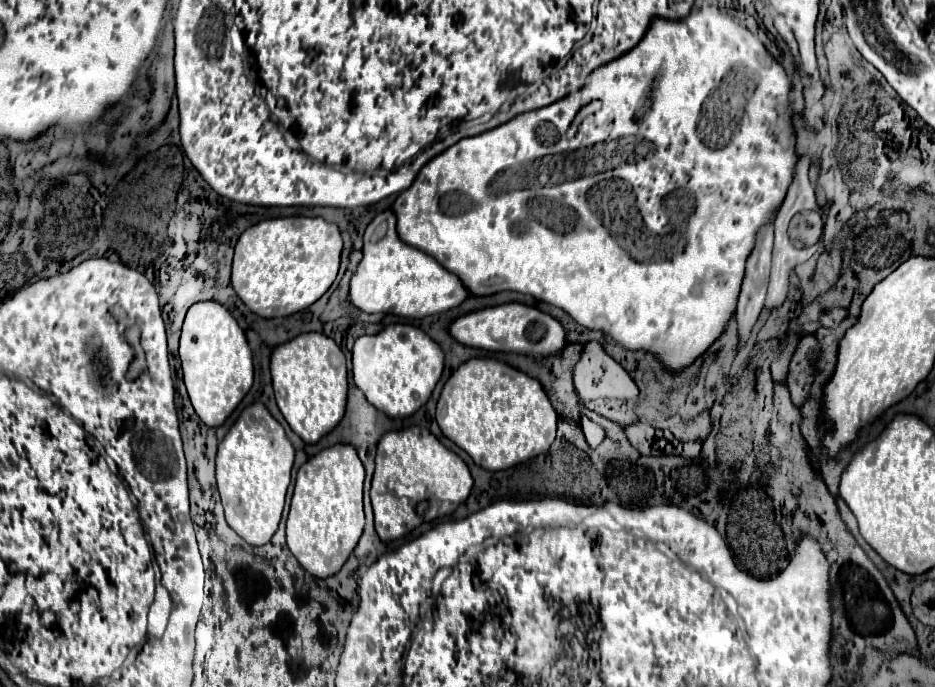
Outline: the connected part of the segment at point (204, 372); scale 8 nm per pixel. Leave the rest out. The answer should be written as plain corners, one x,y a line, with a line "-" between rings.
215,300
197,302
187,310
179,340
183,382
197,416
207,426
221,426
253,386
253,352
231,312

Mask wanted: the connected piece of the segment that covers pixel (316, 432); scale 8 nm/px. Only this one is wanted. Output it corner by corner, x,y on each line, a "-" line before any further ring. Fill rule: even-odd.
307,332
277,346
271,354
271,376
281,414
307,444
319,442
341,422
347,402
347,366
345,354
333,338

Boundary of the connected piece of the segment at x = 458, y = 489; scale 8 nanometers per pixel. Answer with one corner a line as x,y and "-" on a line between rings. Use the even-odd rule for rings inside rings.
427,428
387,432
377,446
371,502
375,530
383,542
405,538
417,526
451,514
471,494
473,478
467,464
447,450

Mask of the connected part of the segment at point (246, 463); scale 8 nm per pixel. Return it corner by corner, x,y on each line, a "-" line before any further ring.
261,402
245,408
225,440
219,444
217,486
223,500
225,518
247,544
263,546
275,534
281,520
287,486
291,482
293,462
293,444
287,440
283,426

